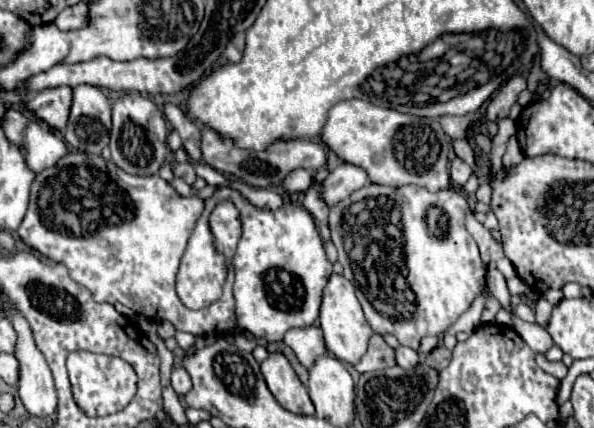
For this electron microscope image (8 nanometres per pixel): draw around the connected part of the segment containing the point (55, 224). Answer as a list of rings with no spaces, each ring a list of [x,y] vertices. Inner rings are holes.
[[[76,150],[68,152],[56,166],[36,174],[30,190],[30,206],[18,228],[18,234],[28,246],[38,250],[40,254],[52,258],[54,262],[66,264],[70,276],[78,284],[88,288],[94,300],[108,304],[122,302],[136,314],[142,314],[154,322],[162,322],[166,318],[176,326],[176,330],[190,332],[194,336],[218,336],[236,330],[232,270],[228,270],[224,294],[210,306],[210,314],[208,308],[188,310],[178,300],[174,288],[180,258],[184,254],[190,232],[194,230],[194,224],[202,214],[202,204],[204,202],[196,196],[178,196],[176,190],[160,176],[130,176],[114,162],[106,162],[102,156],[90,156]],[[118,204],[122,204],[122,224],[118,224]]]

